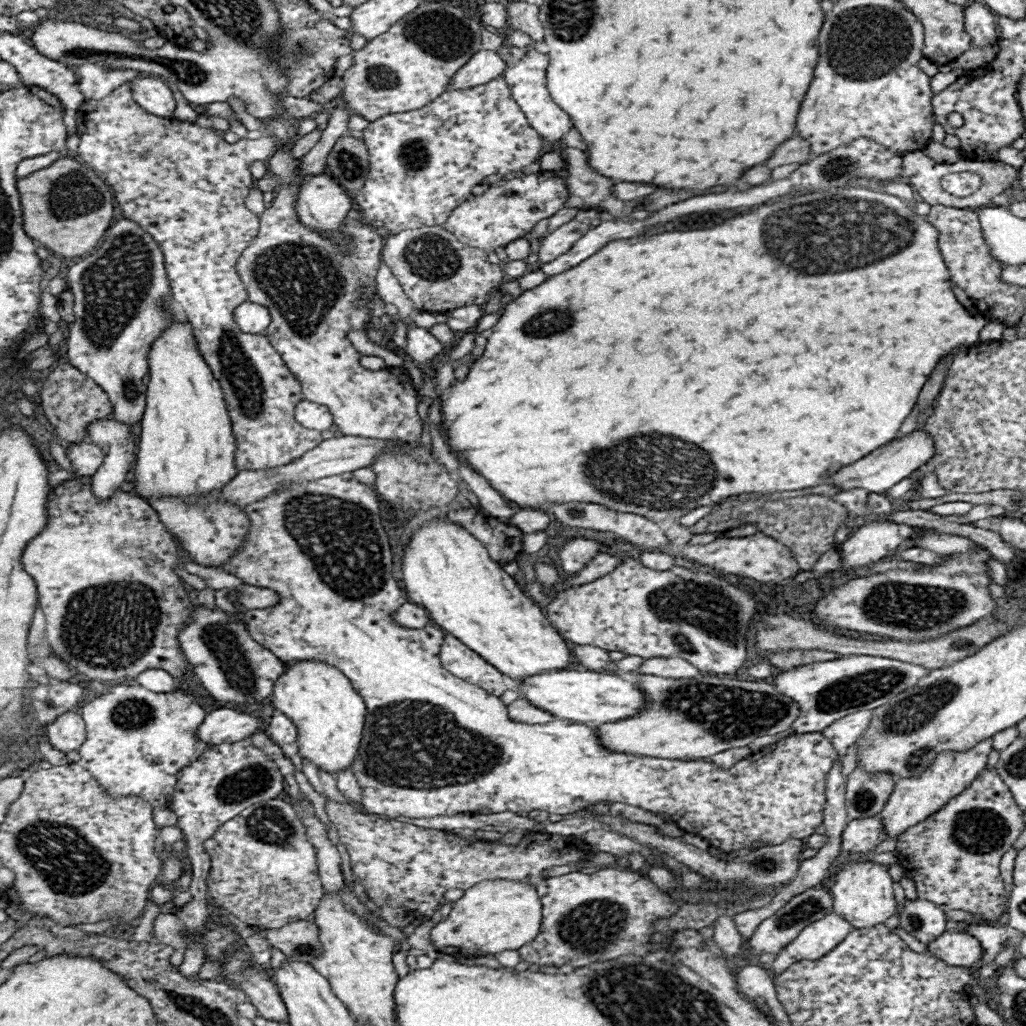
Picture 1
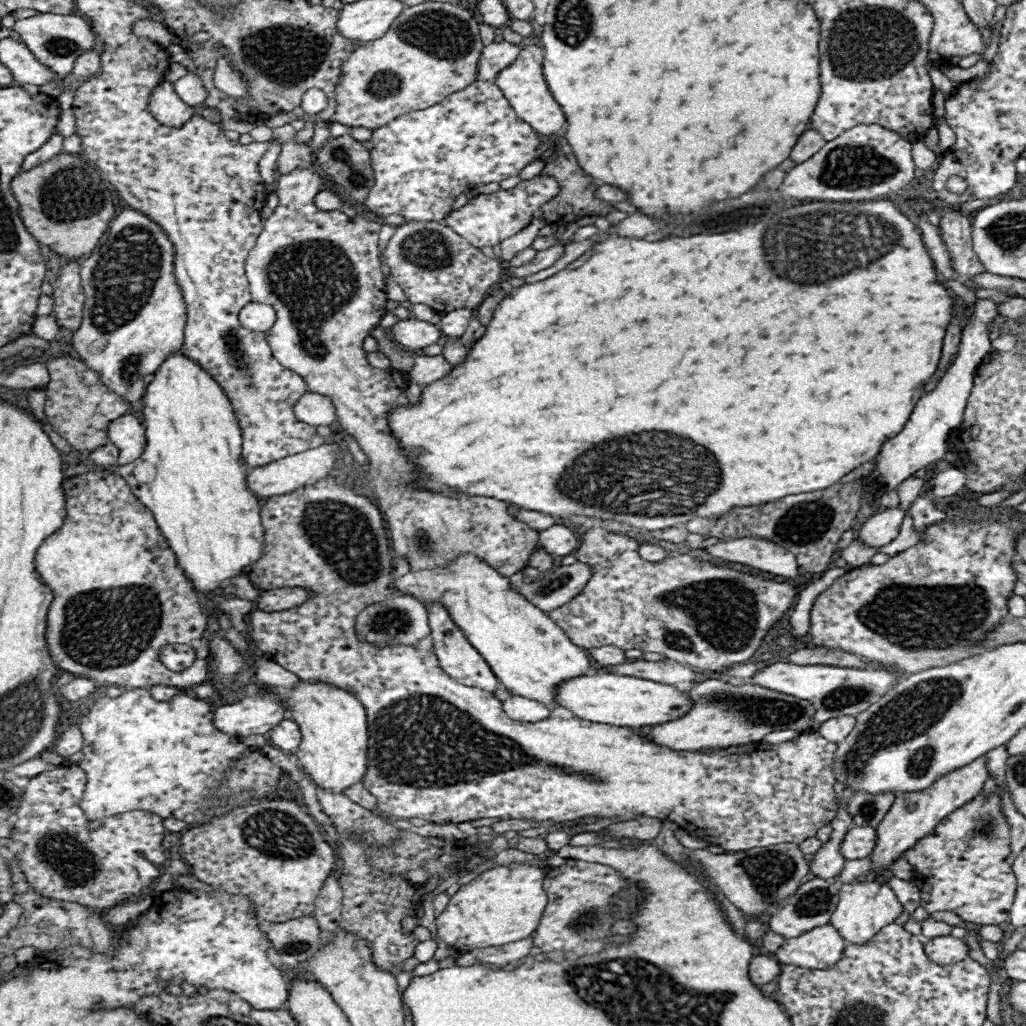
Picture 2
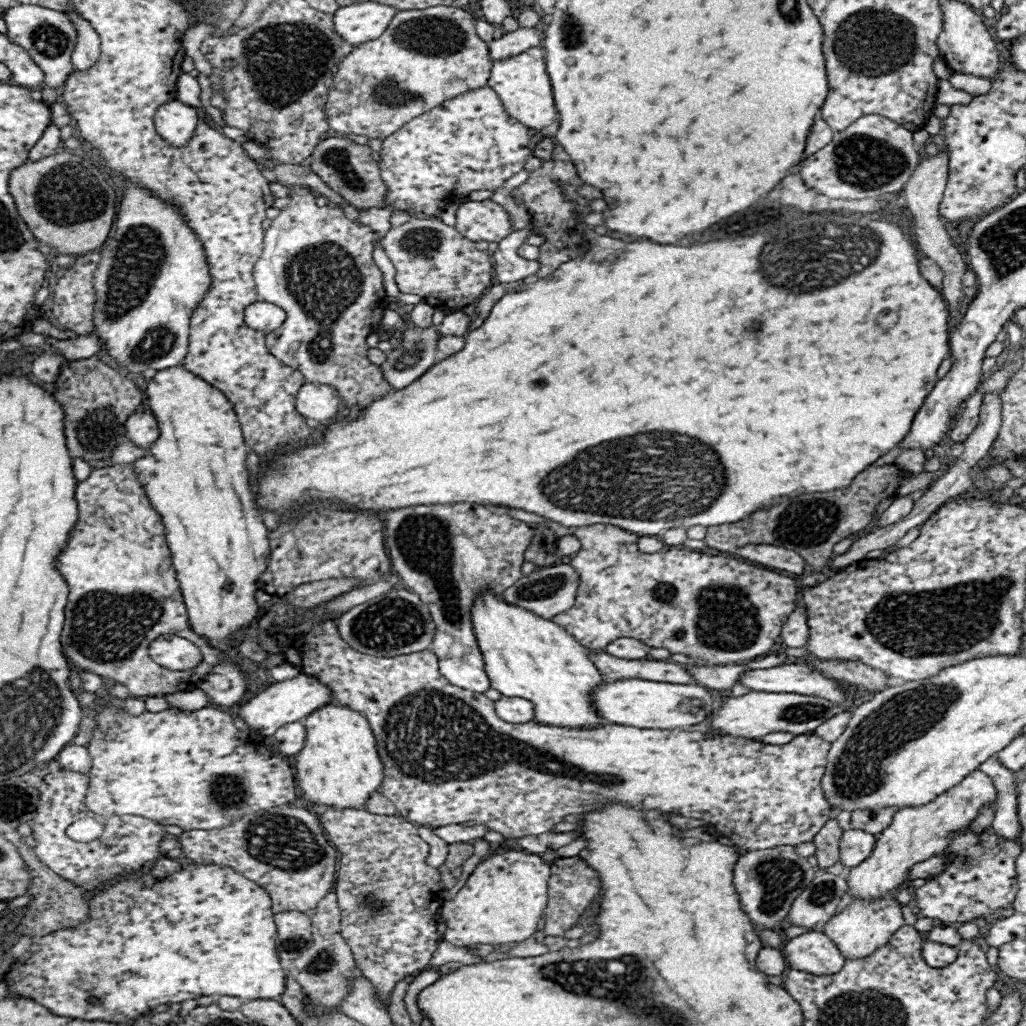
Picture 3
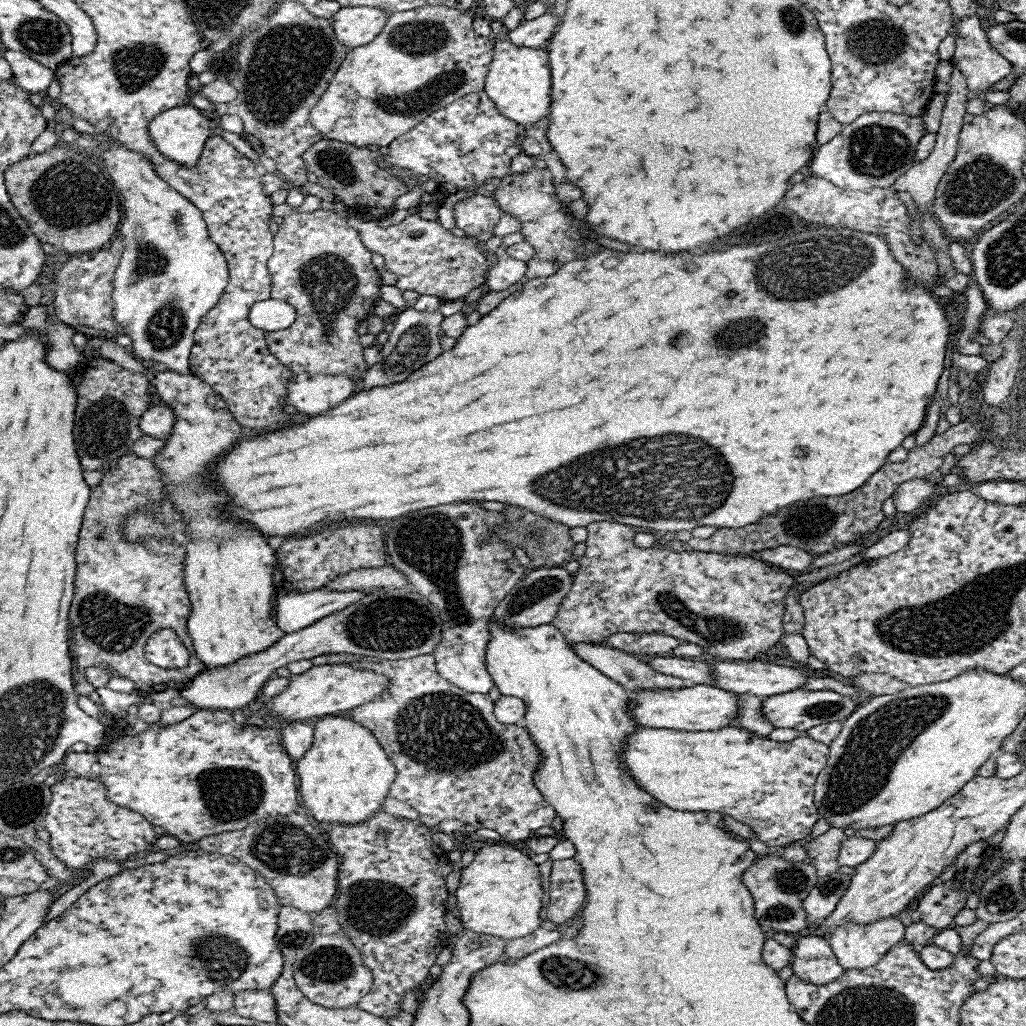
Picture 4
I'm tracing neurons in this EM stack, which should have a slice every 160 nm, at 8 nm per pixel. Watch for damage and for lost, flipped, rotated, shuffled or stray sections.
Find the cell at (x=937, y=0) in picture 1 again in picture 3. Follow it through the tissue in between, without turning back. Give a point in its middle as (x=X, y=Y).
(x=964, y=45)

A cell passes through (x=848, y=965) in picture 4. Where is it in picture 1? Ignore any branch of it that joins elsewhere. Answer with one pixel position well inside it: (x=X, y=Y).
(x=862, y=893)

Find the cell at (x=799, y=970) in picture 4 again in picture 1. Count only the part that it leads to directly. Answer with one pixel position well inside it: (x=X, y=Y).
(x=815, y=941)

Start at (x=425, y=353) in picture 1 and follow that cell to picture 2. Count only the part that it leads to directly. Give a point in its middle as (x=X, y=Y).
(x=411, y=334)

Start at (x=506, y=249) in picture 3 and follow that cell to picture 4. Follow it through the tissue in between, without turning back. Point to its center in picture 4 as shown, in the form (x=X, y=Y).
(x=507, y=271)

